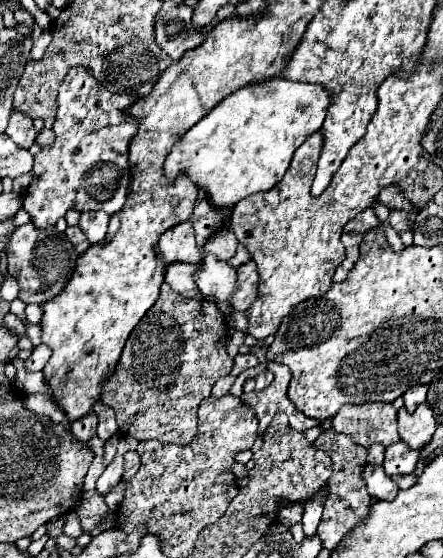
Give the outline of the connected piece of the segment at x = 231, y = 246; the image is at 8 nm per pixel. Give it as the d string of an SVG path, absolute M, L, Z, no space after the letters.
M220 230L218 234L214 234L214 238L208 238L208 242L204 244L204 252L206 254L214 254L218 260L228 262L234 252L236 252L238 240L234 236L232 230Z

